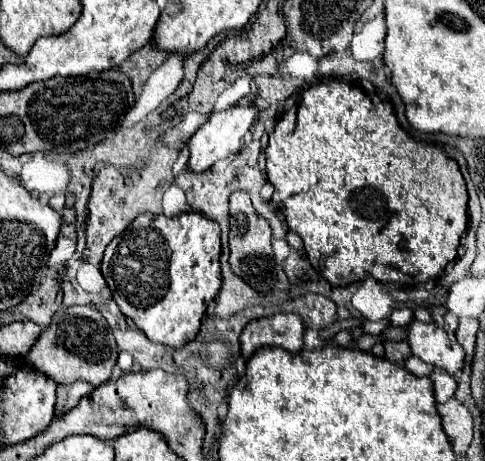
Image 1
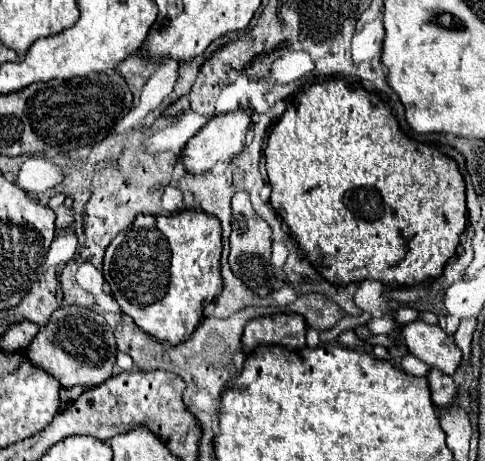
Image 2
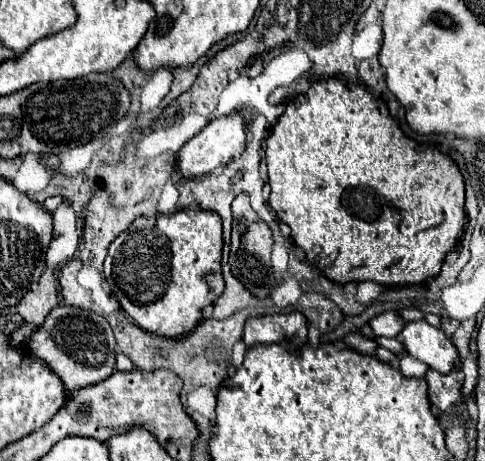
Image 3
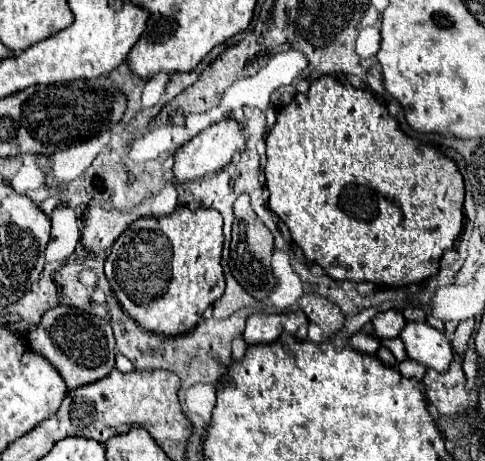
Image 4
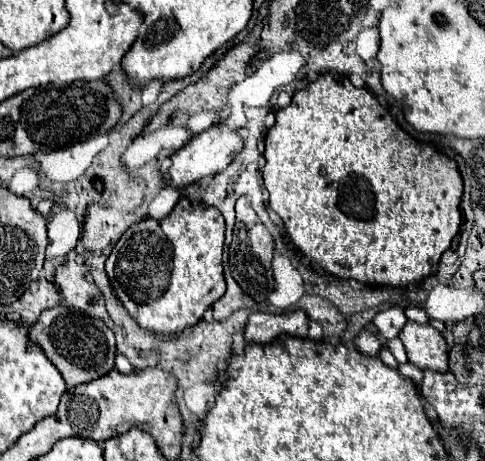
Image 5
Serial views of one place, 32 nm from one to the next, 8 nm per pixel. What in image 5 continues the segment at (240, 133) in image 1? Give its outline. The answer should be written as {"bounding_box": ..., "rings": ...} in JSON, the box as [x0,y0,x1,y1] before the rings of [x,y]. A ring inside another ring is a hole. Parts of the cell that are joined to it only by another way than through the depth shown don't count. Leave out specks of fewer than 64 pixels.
{"bounding_box":[166,126,244,188],"rings":[[[212,126],[212,128],[196,134],[184,148],[180,148],[178,152],[172,154],[172,168],[170,168],[170,176],[168,176],[166,184],[170,184],[174,188],[182,188],[204,176],[218,174],[234,160],[234,156],[242,148],[244,148],[244,140],[238,134],[238,130],[228,128],[228,126]]]}

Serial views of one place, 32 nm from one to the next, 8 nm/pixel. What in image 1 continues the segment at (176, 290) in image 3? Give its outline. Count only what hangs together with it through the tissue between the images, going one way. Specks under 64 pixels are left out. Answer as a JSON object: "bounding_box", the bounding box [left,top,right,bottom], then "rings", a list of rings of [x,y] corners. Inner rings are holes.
{"bounding_box":[100,212,222,346],"rings":[[[184,212],[174,218],[162,214],[140,214],[106,246],[100,270],[114,302],[148,336],[148,340],[166,346],[184,346],[198,334],[206,306],[218,296],[222,284],[220,228],[200,212]]]}

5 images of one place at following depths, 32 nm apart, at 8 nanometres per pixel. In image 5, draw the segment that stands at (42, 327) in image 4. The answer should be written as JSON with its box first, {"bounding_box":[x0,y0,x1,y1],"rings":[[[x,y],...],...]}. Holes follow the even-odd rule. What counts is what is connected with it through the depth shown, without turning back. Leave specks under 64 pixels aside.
{"bounding_box":[30,306,116,390],"rings":[[[56,306],[50,310],[44,310],[40,320],[34,324],[34,330],[30,328],[30,340],[42,348],[46,358],[58,368],[62,378],[66,380],[66,386],[72,390],[78,384],[92,382],[106,372],[114,368],[114,356],[116,356],[116,344],[114,344],[114,332],[104,324],[104,320],[98,320],[98,324],[80,310]]]}

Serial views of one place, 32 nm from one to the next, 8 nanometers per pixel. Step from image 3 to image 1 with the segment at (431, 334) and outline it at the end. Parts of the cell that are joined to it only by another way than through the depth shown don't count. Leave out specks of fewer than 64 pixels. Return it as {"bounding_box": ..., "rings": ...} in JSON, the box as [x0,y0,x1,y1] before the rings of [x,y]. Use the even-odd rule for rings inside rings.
{"bounding_box":[408,322,464,374],"rings":[[[418,322],[410,324],[408,344],[412,354],[420,360],[444,368],[448,374],[456,374],[464,368],[464,348],[456,340],[456,336],[448,334],[444,328],[432,322]]]}

